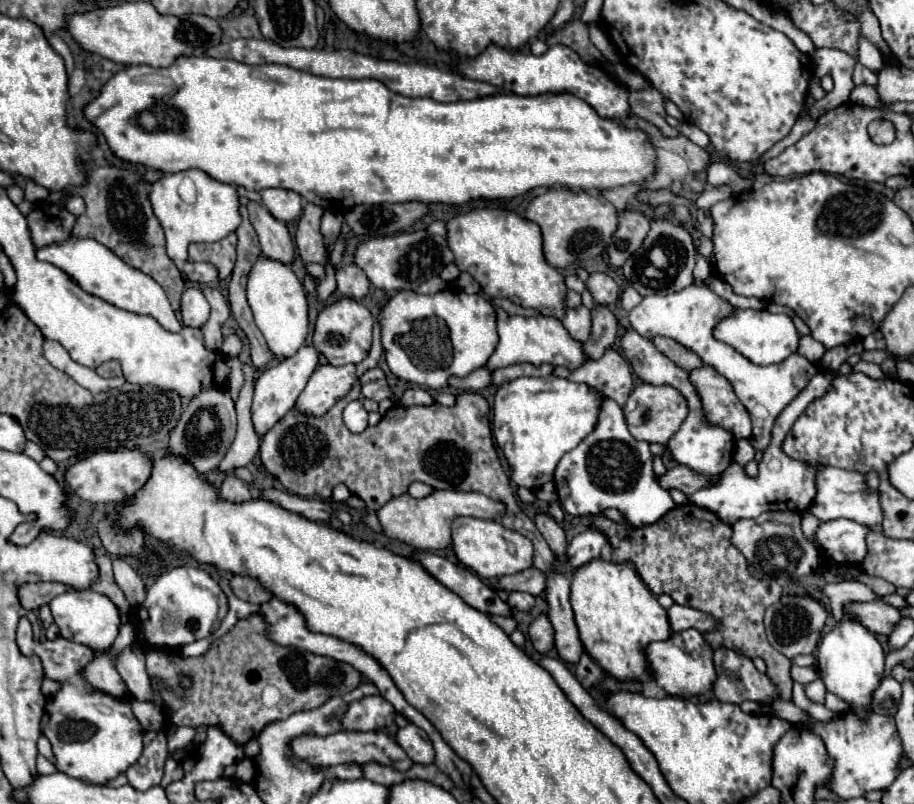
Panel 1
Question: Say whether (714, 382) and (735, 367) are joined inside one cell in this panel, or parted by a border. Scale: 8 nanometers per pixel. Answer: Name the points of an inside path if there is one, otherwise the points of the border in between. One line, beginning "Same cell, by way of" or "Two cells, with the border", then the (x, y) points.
Two cells, with the border (703, 364), (713, 367), (720, 375), (728, 379), (734, 393), (736, 393), (736, 397), (740, 399), (742, 405), (748, 410), (752, 423)

